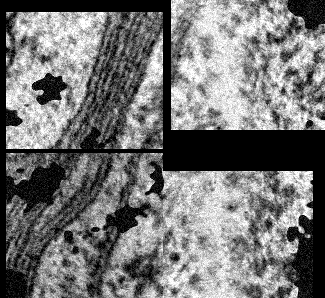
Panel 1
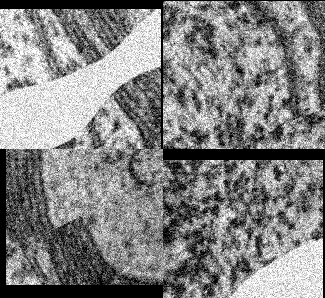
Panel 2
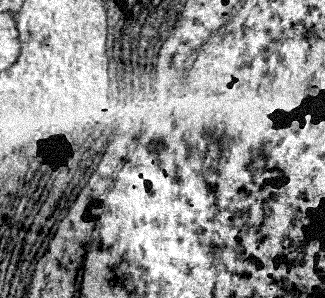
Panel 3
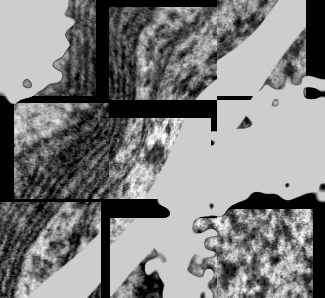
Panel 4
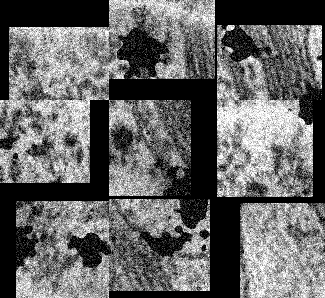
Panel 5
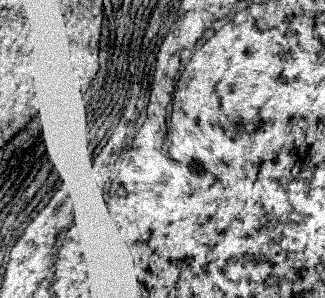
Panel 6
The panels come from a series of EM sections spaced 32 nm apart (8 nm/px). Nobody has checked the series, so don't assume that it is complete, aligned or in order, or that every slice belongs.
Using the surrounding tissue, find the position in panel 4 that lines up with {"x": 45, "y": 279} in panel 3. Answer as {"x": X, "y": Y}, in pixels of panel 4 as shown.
{"x": 35, "y": 263}

